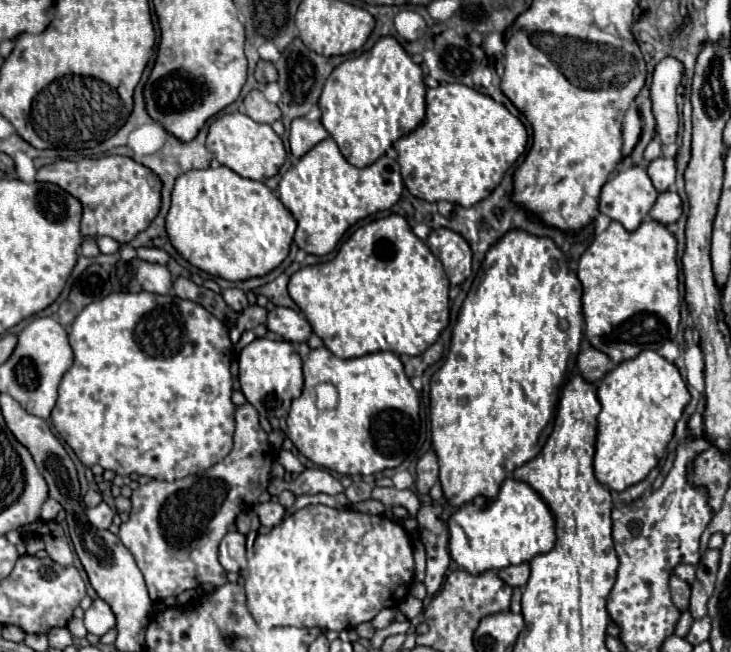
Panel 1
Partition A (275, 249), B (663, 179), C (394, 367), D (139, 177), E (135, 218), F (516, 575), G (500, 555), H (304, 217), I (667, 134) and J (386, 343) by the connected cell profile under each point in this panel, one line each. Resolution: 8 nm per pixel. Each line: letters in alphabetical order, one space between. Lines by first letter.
A
B
C
D E
F
G
H
I
J

